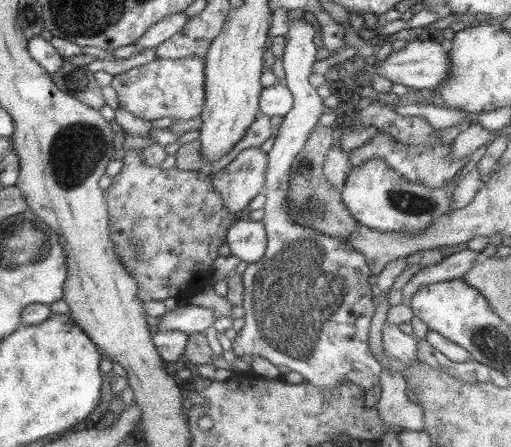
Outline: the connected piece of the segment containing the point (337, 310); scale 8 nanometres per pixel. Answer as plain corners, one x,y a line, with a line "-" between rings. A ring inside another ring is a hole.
302,19
287,26
287,33
283,35
285,40
281,56
285,74
283,85
292,95
292,105
289,112
279,119
274,130
276,137
273,147
266,155
266,179
262,188
266,199
262,208
264,216
260,220
266,232
266,247
263,256
257,262
248,264
240,275
243,286
241,306
244,310
244,324
233,336
232,352
237,357
243,354
260,356
283,371
297,372
302,376
302,380
306,380
321,392
332,390
344,380
366,391
378,383
381,365
371,355
367,345
367,333
374,314
376,292
367,281
371,272
366,265
365,257
353,250
346,239
323,235
295,224
285,213
288,170
323,112
322,99
307,81
311,64
321,55
321,51
312,43
314,28
308,22
302,22

